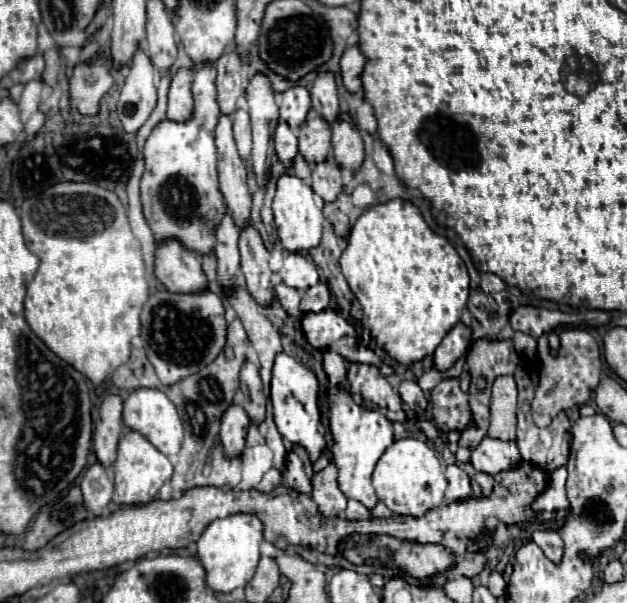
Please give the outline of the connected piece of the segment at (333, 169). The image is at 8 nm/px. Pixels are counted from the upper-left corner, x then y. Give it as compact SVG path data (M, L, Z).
M333 160L317 164L311 172L311 188L323 198L323 202L333 202L343 190L339 166Z

